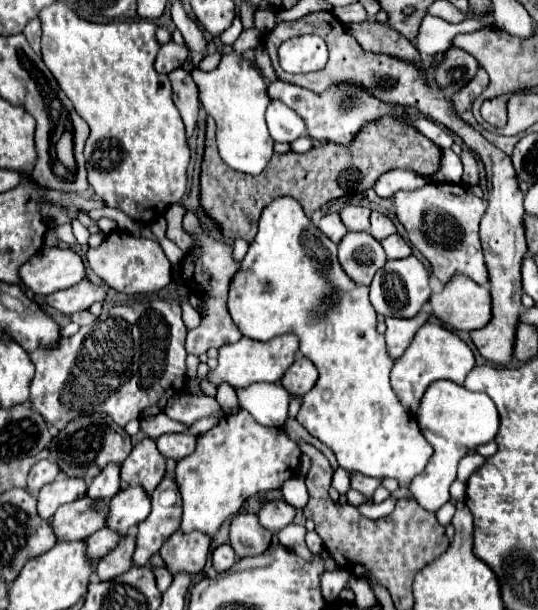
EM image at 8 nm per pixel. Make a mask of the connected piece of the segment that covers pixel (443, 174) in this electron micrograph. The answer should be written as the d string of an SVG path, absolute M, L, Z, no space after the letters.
M444 150L442 154L442 168L432 176L436 182L450 182L450 184L460 184L462 178L462 162L460 156L454 154L452 150Z

